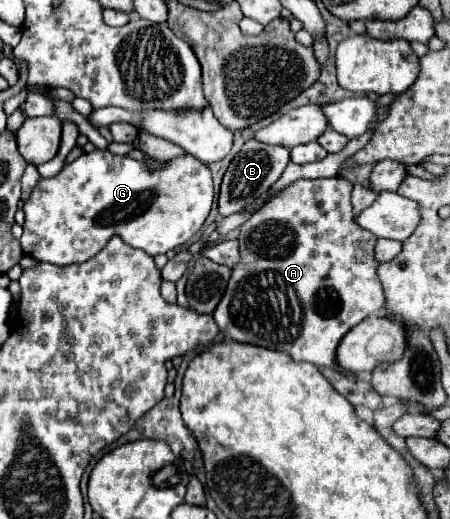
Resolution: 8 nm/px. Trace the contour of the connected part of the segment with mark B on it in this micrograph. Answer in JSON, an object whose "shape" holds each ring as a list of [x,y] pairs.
{"shape":[[[256,139],[246,141],[242,151],[232,159],[232,163],[222,179],[220,201],[218,201],[220,215],[226,217],[232,213],[240,213],[244,207],[252,205],[260,195],[264,195],[280,179],[280,175],[288,163],[290,163],[290,149],[280,147],[280,145],[266,145]]]}

